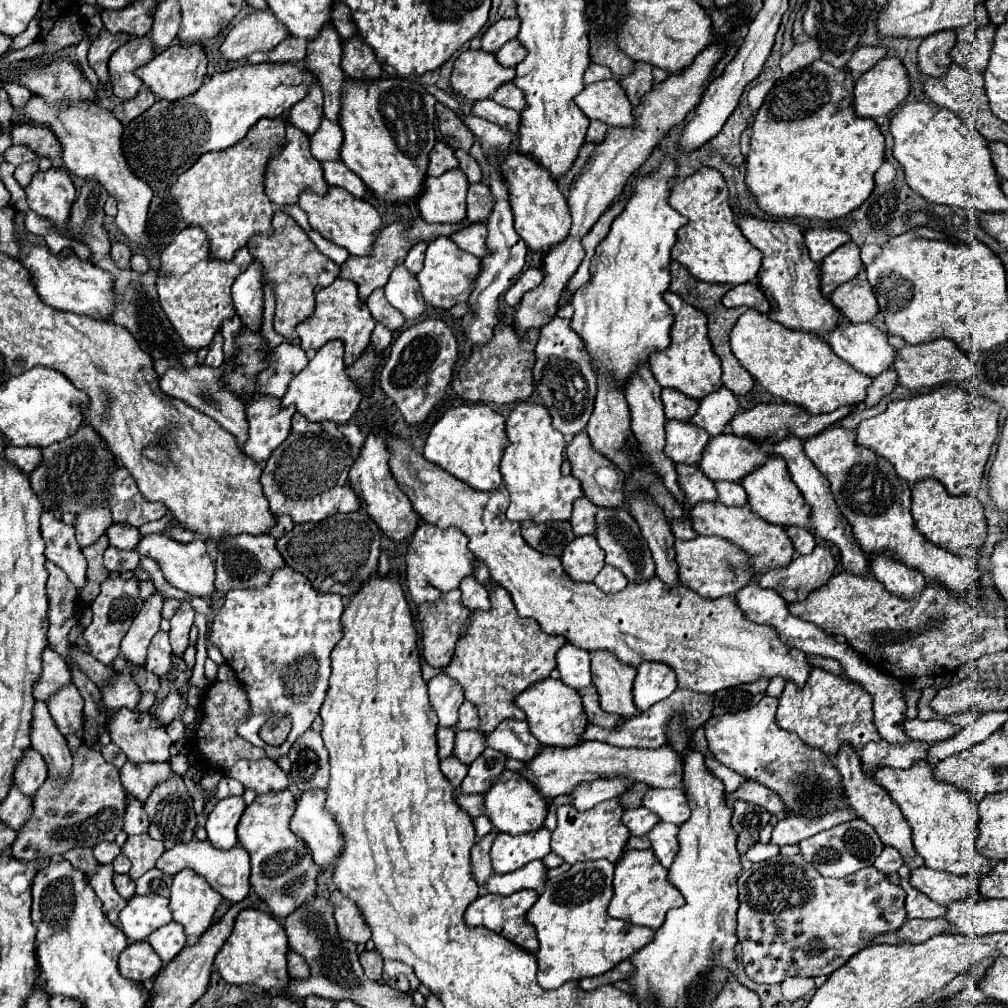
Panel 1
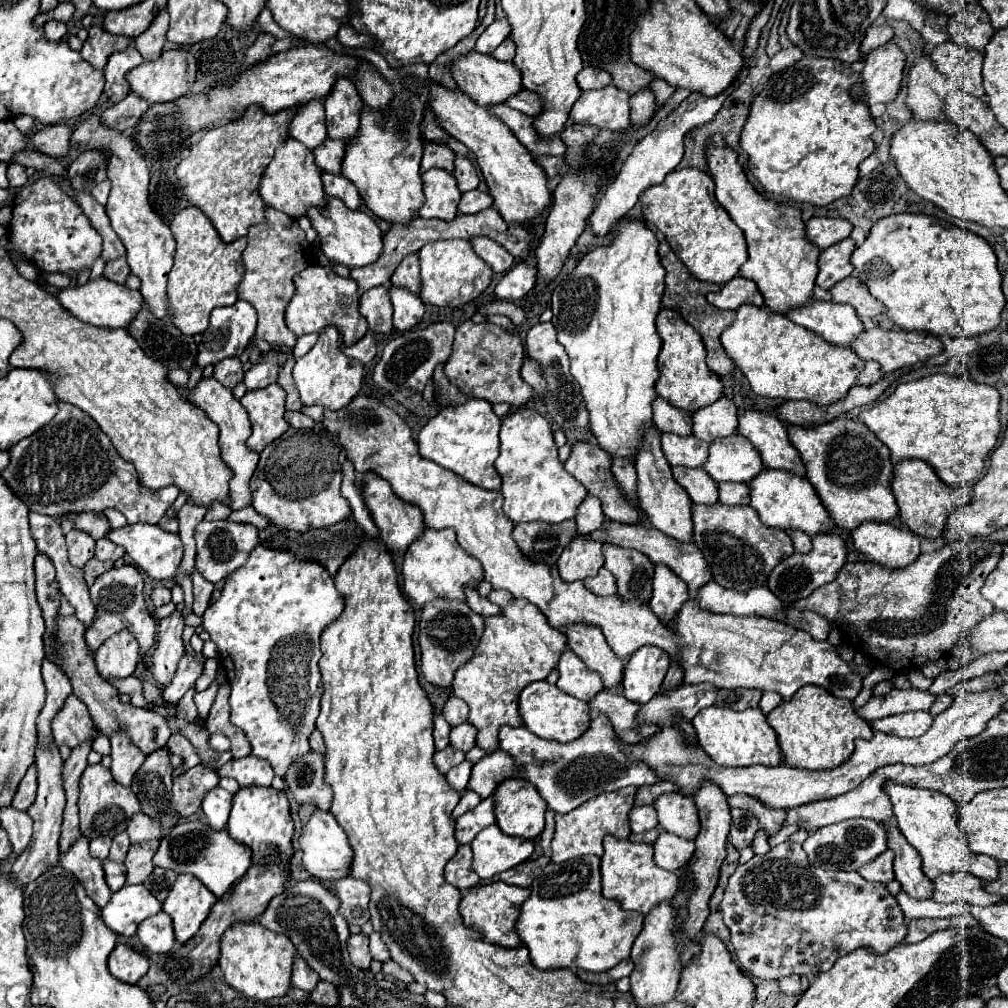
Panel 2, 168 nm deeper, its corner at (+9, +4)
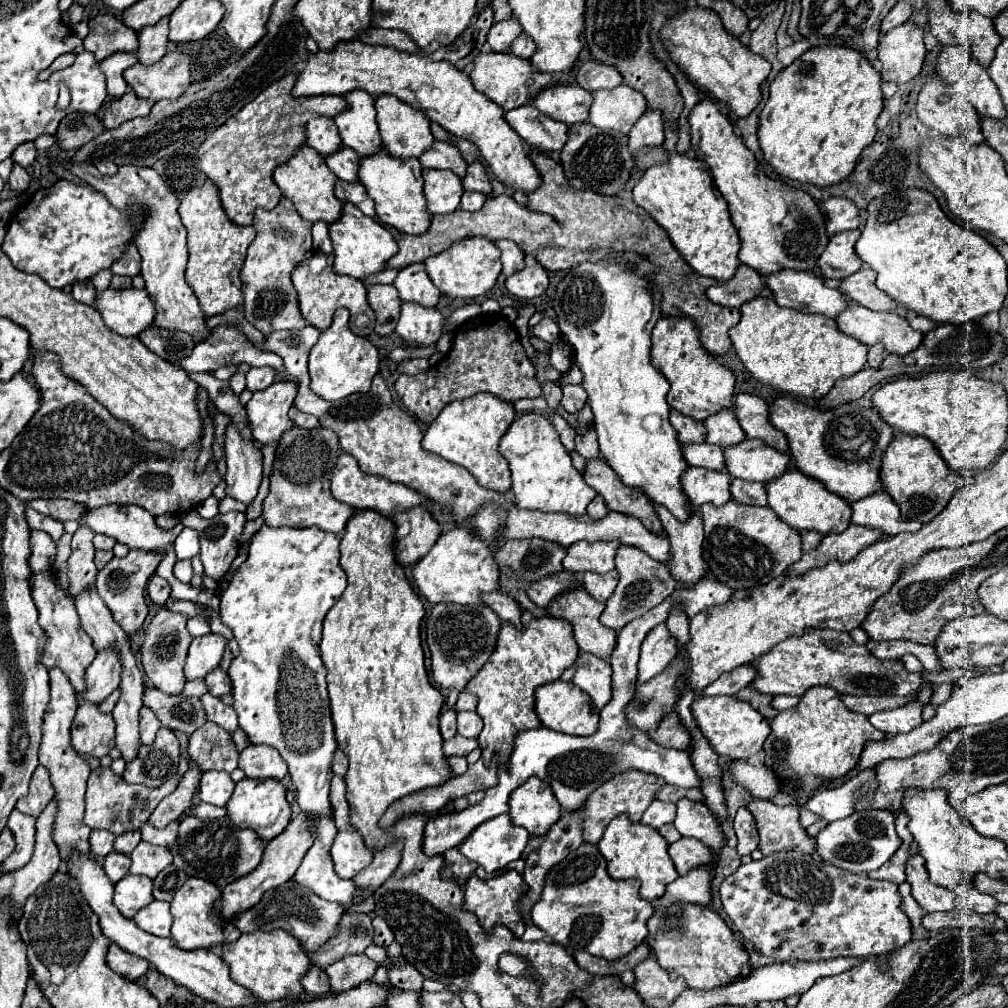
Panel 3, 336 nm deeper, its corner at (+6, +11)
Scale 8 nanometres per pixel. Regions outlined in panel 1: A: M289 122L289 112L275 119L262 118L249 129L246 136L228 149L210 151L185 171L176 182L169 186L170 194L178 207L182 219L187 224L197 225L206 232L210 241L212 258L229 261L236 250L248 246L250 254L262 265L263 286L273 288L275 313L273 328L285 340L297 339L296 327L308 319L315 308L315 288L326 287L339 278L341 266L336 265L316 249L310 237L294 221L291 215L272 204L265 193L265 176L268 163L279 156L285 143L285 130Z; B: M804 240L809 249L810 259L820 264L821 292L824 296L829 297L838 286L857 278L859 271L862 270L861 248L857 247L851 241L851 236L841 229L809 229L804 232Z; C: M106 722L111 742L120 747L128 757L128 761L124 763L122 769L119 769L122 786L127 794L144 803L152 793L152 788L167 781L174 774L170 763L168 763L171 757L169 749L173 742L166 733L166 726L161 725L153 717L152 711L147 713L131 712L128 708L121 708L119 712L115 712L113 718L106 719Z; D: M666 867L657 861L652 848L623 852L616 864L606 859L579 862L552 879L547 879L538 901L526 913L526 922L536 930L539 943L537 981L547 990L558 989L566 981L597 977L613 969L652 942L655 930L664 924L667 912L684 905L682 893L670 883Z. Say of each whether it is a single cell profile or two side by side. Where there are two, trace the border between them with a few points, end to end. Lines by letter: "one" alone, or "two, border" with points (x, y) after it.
A: two, border (276, 207), (271, 217), (269, 229), (256, 233), (247, 242), (247, 245)
B: two, border (850, 240), (830, 252), (820, 264)
C: two, border (128, 760), (132, 762), (167, 762)
D: two, border (615, 864), (612, 876), (612, 896), (606, 911), (616, 918), (655, 929)

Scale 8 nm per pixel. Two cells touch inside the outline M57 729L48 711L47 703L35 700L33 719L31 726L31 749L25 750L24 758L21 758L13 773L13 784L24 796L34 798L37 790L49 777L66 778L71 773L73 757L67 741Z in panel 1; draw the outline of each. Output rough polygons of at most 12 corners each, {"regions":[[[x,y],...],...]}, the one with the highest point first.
{"regions":[[[35,700],[31,748],[49,777],[66,778],[73,757],[47,703]],[[25,750],[13,773],[13,784],[34,798],[48,778],[44,758]]]}

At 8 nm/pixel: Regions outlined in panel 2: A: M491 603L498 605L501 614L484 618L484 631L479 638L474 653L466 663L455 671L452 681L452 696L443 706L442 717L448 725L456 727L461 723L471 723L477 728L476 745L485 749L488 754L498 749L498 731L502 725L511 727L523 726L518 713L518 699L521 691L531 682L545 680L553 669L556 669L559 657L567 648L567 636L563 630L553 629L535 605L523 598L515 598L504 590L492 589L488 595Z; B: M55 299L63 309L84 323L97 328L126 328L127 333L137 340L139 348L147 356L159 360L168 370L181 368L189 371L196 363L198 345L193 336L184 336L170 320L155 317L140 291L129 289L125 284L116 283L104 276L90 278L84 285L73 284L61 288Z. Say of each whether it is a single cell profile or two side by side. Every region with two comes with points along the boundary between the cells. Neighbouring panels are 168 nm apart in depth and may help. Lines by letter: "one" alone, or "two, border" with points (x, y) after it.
A: two, border (452, 695), (458, 696), (468, 707), (468, 721)
B: two, border (143, 301), (140, 309), (126, 327)

